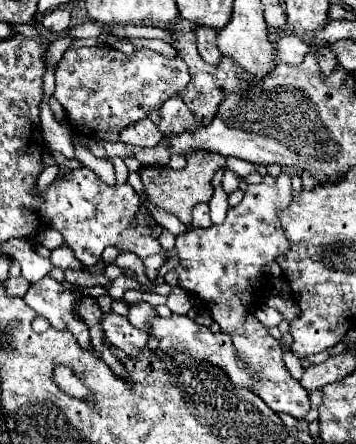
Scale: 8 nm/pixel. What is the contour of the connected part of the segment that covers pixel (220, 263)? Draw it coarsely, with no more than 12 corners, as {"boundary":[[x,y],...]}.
{"boundary":[[286,171],[248,185],[222,225],[176,237],[182,289],[302,421],[310,393],[256,317],[262,269],[290,251]]}

